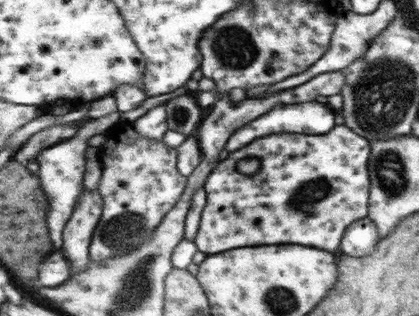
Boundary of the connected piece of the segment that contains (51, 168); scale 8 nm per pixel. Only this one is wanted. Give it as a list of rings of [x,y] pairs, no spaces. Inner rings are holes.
[[[115,112],[115,116],[107,116],[103,120],[88,119],[82,124],[79,134],[75,135],[75,137],[45,149],[45,152],[41,152],[38,156],[37,161],[41,166],[39,175],[41,176],[42,184],[48,196],[51,196],[49,226],[51,228],[52,239],[58,250],[63,249],[63,245],[65,245],[65,229],[69,224],[69,220],[73,218],[77,206],[79,206],[79,198],[87,190],[85,187],[85,174],[87,174],[89,140],[93,136],[97,136],[97,134],[105,134],[119,120],[121,120],[121,116],[117,112]]]

